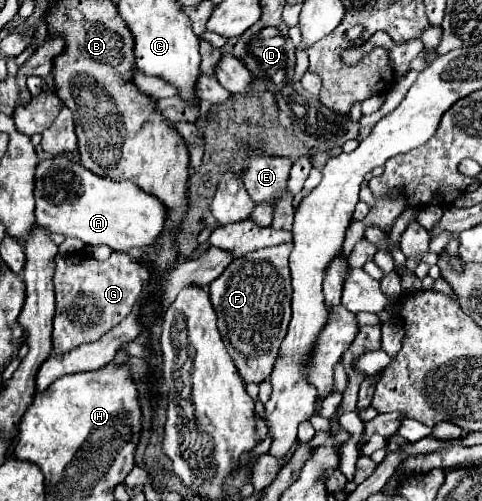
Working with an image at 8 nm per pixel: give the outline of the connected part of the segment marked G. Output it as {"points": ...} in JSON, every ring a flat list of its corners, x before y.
{"points":[[113,252,105,262,97,262,91,256,57,256,53,276,57,300,57,310,53,318,53,352,71,352,73,348,99,340,131,314,143,286,149,280,149,268,137,258,131,258,123,252]]}

